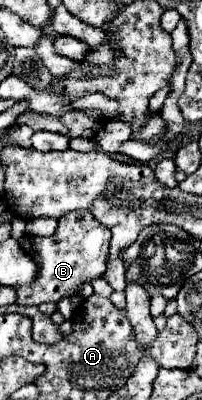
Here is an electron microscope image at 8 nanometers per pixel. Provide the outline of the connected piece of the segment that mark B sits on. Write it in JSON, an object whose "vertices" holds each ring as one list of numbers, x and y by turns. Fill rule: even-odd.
{"vertices":[[78,209,66,213,58,221,58,229,50,237,36,237,24,233,18,239,24,253,30,257,36,257,40,263,38,277,34,279,34,285,20,285,16,289,18,305,42,305,48,301,58,303,64,297,70,297,70,293,80,293,84,283,90,283,106,271,106,257,108,257,108,243,110,243,110,229,106,229,90,211]]}

